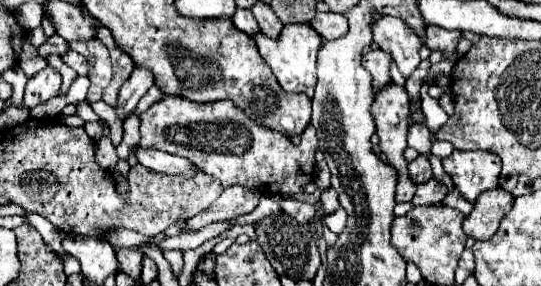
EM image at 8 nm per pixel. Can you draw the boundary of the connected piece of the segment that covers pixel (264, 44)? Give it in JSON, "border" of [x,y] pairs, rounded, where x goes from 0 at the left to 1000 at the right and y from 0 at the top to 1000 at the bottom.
{"border":[[[534,80],[519,101],[519,122],[512,136],[497,136],[482,108],[475,108],[468,122],[468,136],[479,164],[482,199],[501,234],[505,262],[512,269],[516,297],[527,318],[538,318],[538,325],[564,318],[571,339],[579,339],[579,311],[586,290],[586,185],[597,157],[593,122],[586,122],[586,108],[579,108],[579,94],[571,94],[567,80]]]}

